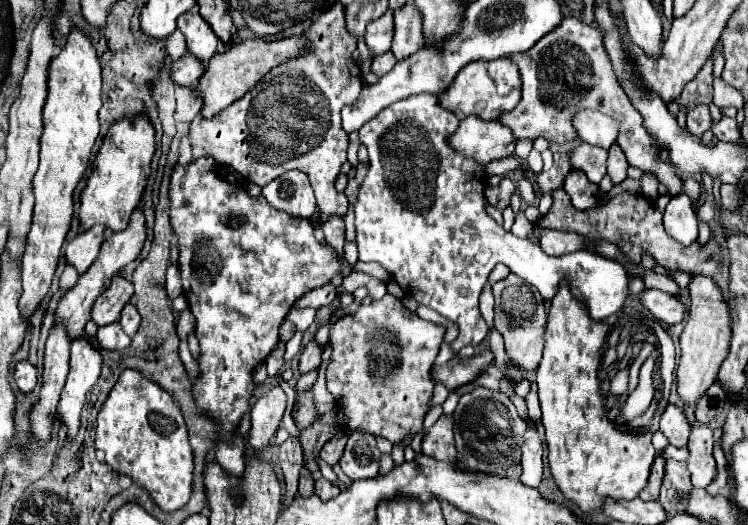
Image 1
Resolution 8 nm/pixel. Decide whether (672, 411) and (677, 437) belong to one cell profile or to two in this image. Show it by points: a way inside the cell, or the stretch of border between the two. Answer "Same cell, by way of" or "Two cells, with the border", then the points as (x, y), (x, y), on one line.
Same cell, by way of (676, 424)

